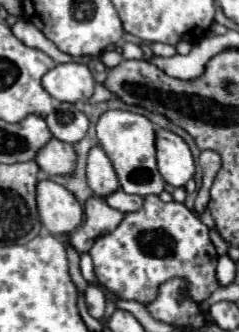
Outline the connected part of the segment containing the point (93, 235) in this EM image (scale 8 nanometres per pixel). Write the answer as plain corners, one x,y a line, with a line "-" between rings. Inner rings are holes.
91,197
85,203
85,221
71,233
71,245
85,253
97,237
111,233
123,219
123,213
109,207
101,197

